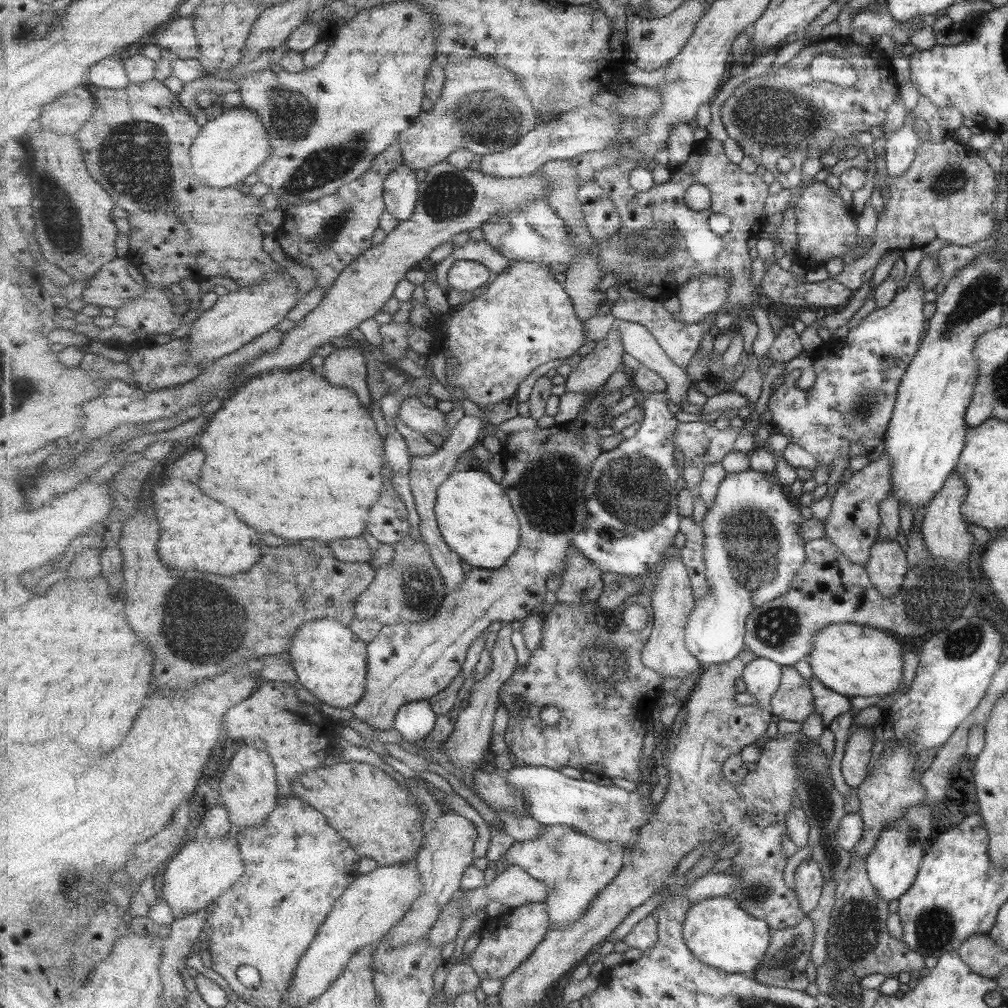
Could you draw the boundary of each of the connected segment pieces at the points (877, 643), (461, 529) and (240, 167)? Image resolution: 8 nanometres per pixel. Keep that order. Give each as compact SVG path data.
M853 623L829 624L811 637L813 649L807 655L810 670L822 685L846 696L884 696L900 688L903 680L901 646L885 631Z
M460 468L453 472L438 490L436 516L440 532L447 544L472 568L498 570L507 565L507 561L518 552L522 543L521 524L511 502L502 483L495 482L489 473L478 469Z
M233 107L223 111L217 118L202 126L202 131L193 143L192 168L193 181L201 181L213 188L240 185L247 176L256 173L258 166L271 156L270 132L264 125L262 116L251 109Z

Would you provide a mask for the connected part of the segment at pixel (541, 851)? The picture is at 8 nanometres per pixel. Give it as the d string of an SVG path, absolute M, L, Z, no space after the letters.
M566 824L546 826L537 840L515 841L505 856L508 866L524 868L533 878L550 886L550 897L545 903L551 917L551 928L561 928L575 923L592 905L593 899L621 871L624 864L624 848L618 842L603 844Z

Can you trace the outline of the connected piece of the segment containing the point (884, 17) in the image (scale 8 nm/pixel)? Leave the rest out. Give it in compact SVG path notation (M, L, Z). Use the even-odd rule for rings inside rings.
M865 10L863 12L857 12L851 21L849 32L852 30L863 30L873 38L879 38L881 35L891 33L896 36L899 44L905 44L908 42L907 29L896 29L897 22L893 20L892 16L885 11L871 11Z

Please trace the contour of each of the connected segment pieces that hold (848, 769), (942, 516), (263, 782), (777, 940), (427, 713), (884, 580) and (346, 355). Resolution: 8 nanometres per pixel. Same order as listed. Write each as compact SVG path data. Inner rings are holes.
M857 725L846 738L840 771L848 787L856 788L869 774L867 764L871 760L872 731L874 726ZM871 729L871 731L870 731Z
M950 472L942 484L939 492L935 493L931 502L925 505L923 520L921 520L920 532L923 536L923 544L929 550L929 554L933 557L941 557L948 561L962 561L965 554L969 552L971 544L973 544L973 536L967 530L967 524L963 522L961 502L968 494L968 488L965 488L966 480L957 472Z
M242 742L241 748L233 754L231 761L224 767L221 774L221 786L219 786L219 804L230 812L230 819L236 826L257 826L263 824L267 816L278 806L279 796L277 795L277 770L273 764L273 758L269 752L260 747L254 747L252 743Z
M808 917L795 927L774 931L768 951L752 975L754 980L769 986L783 986L784 988L805 991L809 984L807 981L807 961L810 960L809 950L812 944L813 928Z
M413 701L400 708L394 728L406 742L420 744L434 731L437 719L428 701Z
M876 540L865 568L871 586L882 597L890 597L899 591L908 572L906 552L896 540Z
M360 346L335 348L325 358L321 372L327 376L327 380L331 380L331 384L343 384L359 392L363 404L371 408L369 404L373 400L367 386L367 366Z

